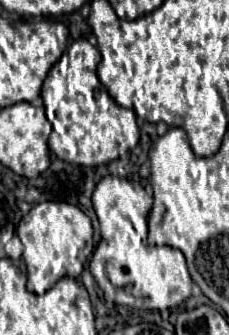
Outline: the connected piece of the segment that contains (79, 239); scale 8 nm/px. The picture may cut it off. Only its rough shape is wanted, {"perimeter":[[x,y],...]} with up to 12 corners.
{"perimeter":[[65,201],[19,223],[27,289],[79,277],[93,252],[91,219]]}

